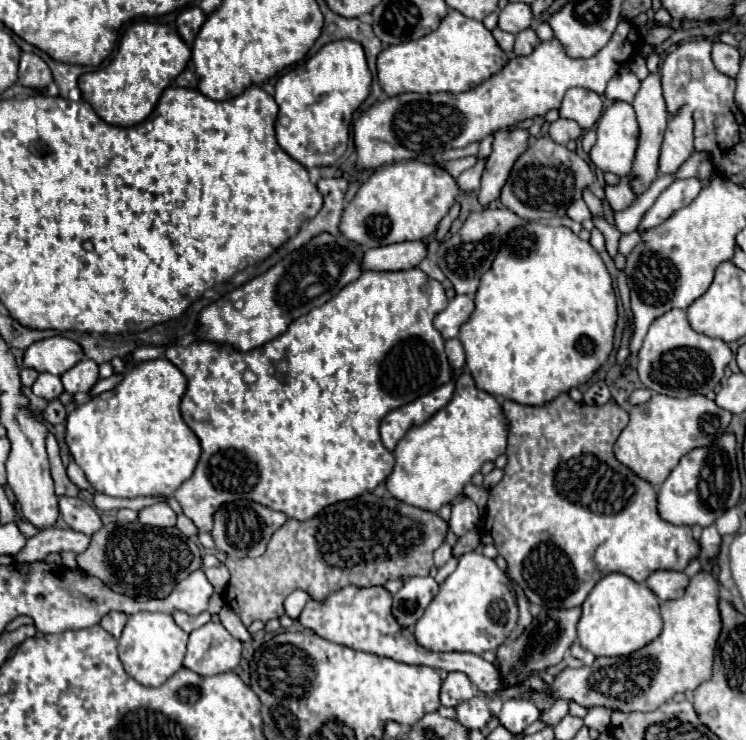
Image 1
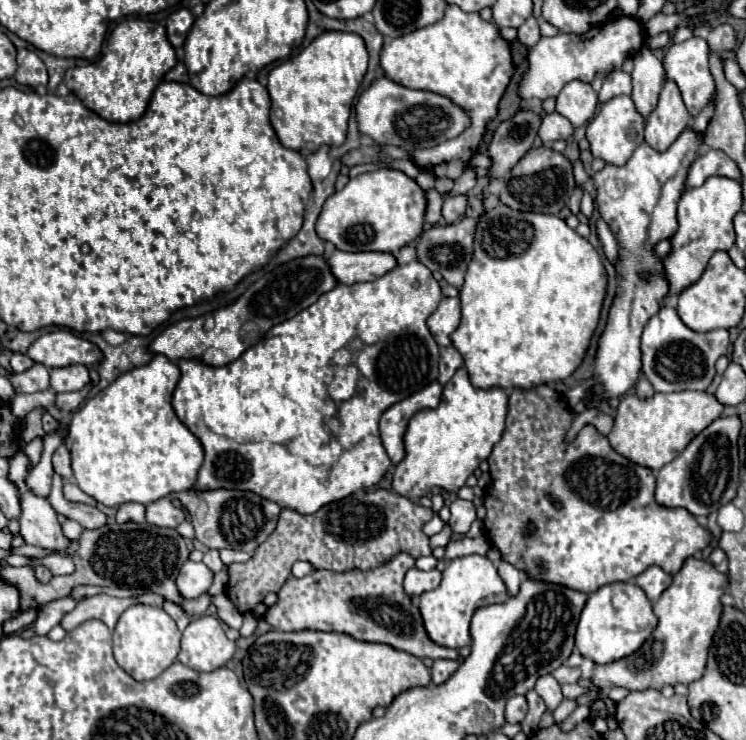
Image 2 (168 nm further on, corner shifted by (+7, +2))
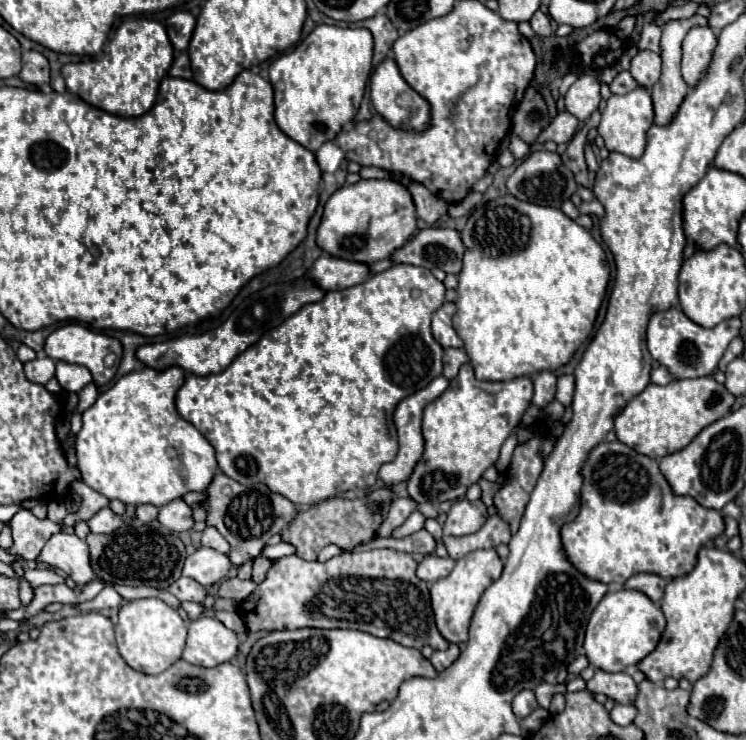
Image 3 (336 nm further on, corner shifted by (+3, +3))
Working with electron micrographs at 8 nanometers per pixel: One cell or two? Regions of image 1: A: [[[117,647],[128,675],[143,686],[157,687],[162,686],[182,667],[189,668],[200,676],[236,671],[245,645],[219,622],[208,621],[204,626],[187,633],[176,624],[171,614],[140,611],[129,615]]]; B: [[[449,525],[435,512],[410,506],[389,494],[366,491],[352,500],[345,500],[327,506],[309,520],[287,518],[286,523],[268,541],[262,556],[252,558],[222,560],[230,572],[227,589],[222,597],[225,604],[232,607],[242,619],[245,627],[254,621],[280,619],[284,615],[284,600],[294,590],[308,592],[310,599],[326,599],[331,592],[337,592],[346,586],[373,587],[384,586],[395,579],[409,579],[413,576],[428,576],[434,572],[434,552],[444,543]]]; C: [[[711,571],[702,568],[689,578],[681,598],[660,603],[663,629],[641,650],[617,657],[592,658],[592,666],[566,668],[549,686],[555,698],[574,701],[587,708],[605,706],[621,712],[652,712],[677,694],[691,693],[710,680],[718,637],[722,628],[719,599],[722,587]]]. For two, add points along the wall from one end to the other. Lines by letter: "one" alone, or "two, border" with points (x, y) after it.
A: two, border (189, 633), (182, 661), (183, 666)
B: one
C: one

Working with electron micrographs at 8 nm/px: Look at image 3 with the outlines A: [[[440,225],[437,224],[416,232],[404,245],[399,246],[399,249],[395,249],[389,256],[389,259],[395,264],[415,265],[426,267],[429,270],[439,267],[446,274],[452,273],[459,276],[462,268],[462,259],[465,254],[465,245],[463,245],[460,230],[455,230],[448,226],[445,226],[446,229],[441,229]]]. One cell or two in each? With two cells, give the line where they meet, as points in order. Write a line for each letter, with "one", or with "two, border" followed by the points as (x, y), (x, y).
A: one

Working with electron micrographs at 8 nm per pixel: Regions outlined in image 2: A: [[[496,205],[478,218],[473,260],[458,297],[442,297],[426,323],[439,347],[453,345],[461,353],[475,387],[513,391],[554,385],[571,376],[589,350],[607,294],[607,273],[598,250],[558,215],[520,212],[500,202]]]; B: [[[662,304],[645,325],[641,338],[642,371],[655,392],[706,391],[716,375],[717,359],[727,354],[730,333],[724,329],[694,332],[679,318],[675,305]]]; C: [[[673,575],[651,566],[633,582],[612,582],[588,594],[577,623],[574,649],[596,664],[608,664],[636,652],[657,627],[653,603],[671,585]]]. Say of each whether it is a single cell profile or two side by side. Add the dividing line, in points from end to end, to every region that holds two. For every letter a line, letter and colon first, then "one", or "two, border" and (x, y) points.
A: two, border (458, 296), (461, 313), (458, 325), (449, 336), (452, 344)
B: one
C: two, border (633, 583), (636, 583), (643, 590), (652, 603)

